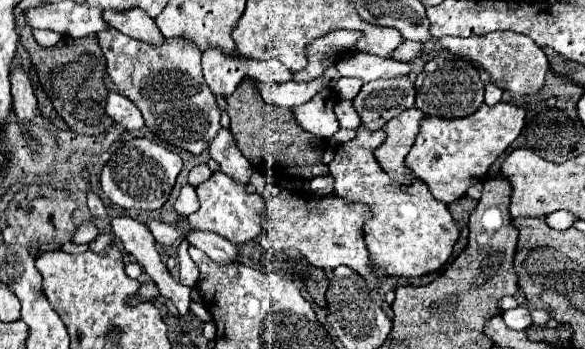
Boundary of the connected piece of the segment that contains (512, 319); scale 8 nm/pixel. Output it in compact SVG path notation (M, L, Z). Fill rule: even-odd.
M518 305L512 311L506 311L502 317L504 317L504 321L510 329L528 329L528 327L534 325L532 317L530 317L530 311L524 305Z

